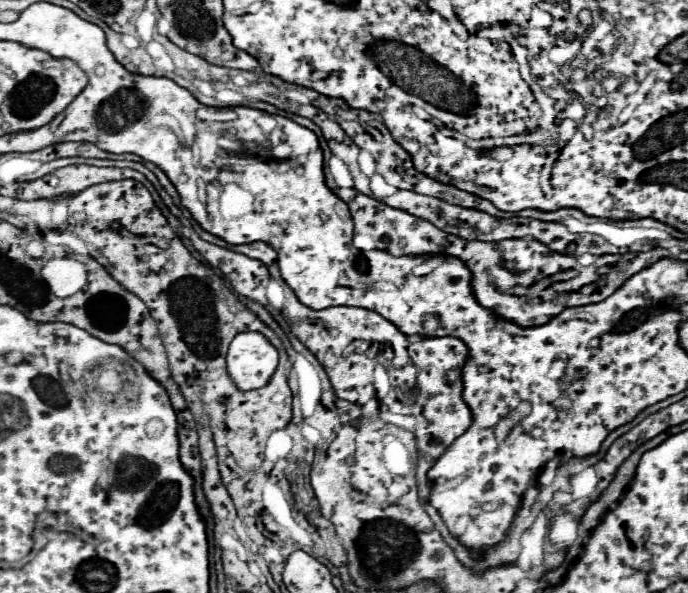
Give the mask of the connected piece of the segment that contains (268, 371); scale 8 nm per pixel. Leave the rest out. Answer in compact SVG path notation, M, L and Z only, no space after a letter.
M259 332L235 336L227 354L227 372L243 392L267 386L277 370L277 350Z

